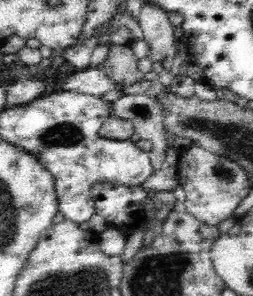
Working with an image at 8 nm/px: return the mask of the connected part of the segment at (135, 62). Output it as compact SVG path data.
M111 44L101 69L107 78L117 83L122 90L145 81L145 74L139 72L139 58L135 56L130 46Z

